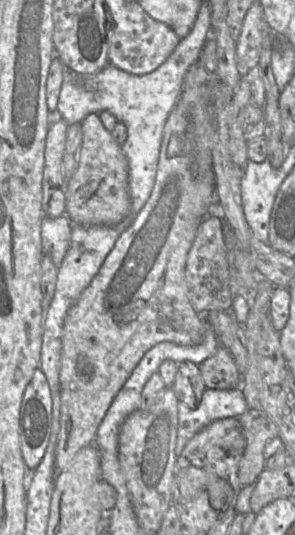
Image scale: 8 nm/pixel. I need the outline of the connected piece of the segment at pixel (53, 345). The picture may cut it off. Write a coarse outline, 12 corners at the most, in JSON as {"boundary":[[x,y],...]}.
{"boundary":[[131,217],[118,225],[72,224],[44,319],[39,369],[60,429],[59,367],[65,317],[98,273]]}

